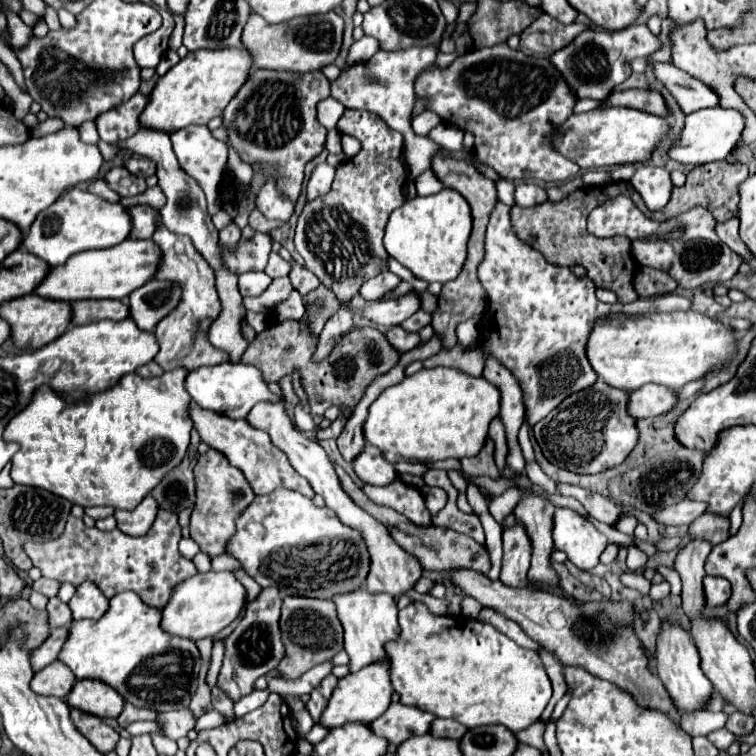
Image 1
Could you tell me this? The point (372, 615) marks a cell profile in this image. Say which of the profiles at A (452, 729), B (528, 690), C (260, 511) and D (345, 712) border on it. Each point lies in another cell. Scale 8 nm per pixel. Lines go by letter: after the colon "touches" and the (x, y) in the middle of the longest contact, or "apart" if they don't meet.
A: apart
B: touches (393, 639)
C: touches (349, 592)
D: touches (369, 664)

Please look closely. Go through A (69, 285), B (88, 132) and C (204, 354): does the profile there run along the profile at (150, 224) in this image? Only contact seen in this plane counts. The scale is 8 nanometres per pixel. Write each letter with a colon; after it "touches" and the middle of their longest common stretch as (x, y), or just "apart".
A: touches (140, 239)
B: apart
C: touches (156, 230)

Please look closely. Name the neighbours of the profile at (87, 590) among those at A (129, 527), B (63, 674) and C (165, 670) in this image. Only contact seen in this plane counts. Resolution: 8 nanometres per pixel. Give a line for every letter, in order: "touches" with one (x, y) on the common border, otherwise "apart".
A: apart
B: apart
C: touches (94, 619)

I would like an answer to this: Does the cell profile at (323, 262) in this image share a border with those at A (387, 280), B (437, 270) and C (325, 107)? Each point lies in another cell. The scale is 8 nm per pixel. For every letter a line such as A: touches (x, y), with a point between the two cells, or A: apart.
A: touches (370, 278)
B: touches (385, 227)
C: touches (339, 118)

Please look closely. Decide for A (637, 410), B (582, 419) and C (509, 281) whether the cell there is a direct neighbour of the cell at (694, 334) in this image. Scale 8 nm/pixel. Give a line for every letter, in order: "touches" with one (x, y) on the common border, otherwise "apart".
A: touches (656, 383)
B: touches (614, 386)
C: touches (621, 313)

